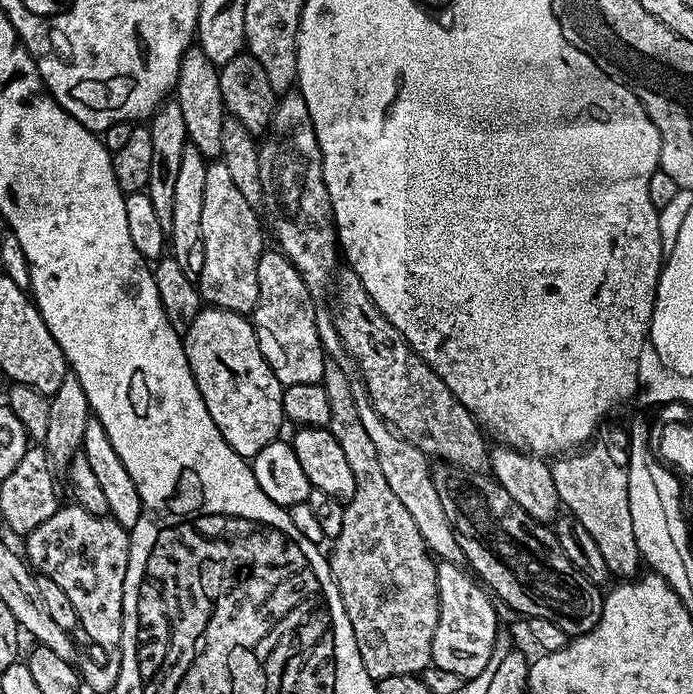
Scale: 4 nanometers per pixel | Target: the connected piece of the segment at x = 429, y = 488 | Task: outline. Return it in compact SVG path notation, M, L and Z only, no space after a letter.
M359 378L352 380L352 393L354 402L358 402L358 414L362 418L362 426L366 434L374 441L374 450L378 453L378 462L382 465L382 475L390 485L390 490L406 506L410 518L414 518L414 526L418 526L418 534L422 534L424 545L429 553L441 561L463 565L465 563L462 550L458 546L458 538L452 529L450 518L446 518L446 510L442 510L442 501L438 498L438 490L434 490L434 478L432 477L432 464L430 458L418 446L406 442L395 430L387 424L374 410L374 406L368 403L368 391L364 389L364 383Z

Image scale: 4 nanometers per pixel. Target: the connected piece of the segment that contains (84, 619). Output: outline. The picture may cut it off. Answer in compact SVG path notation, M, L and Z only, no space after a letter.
M75 502L69 505L69 508L57 507L56 512L46 518L46 522L27 533L25 540L28 541L25 542L23 551L29 565L38 572L40 568L39 575L48 576L44 577L47 583L58 586L66 593L66 598L74 602L74 610L80 619L79 631L84 631L91 643L102 646L105 654L119 652L124 629L124 583L128 569L129 529L122 527L111 515L89 514Z

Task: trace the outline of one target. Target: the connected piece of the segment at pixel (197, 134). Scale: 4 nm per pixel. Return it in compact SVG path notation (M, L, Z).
M198 46L184 51L174 89L174 99L182 109L186 122L188 143L193 144L205 158L219 157L222 150L222 122L226 119L226 109L220 85L220 69Z

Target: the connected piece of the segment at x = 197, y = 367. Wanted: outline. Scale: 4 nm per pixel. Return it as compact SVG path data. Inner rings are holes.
M211 306L201 307L194 322L182 333L186 358L190 362L190 370L194 374L194 382L198 382L198 390L202 394L202 402L206 402L206 410L210 410L210 418L214 418L214 426L226 438L238 455L251 458L262 450L271 440L281 435L280 427L285 427L282 410L282 394L285 385L278 382L274 370L266 362L262 350L258 346L256 329L252 327L247 315L222 310Z

